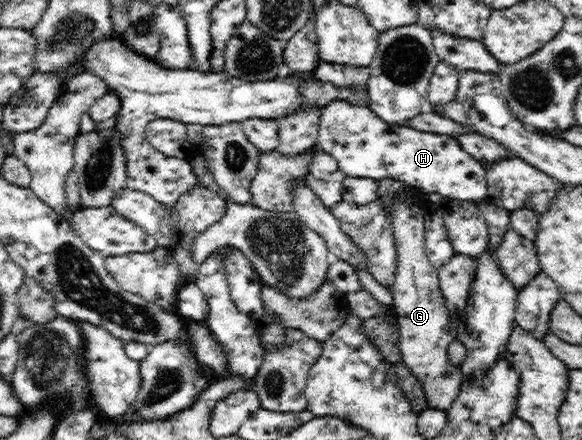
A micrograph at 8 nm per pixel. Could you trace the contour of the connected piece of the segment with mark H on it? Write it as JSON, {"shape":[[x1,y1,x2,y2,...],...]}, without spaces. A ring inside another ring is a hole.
{"shape":[[334,100,320,110,316,145,334,157,346,177,395,178,422,193,437,192,440,196,461,201,485,201,487,195,484,164,462,150,454,138,408,126,388,124,368,106]]}

